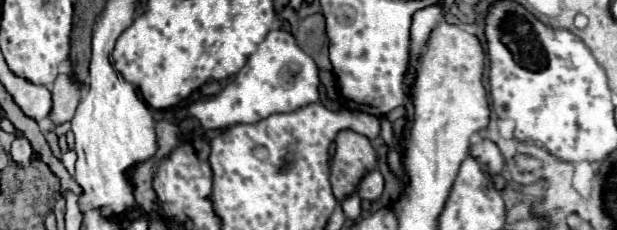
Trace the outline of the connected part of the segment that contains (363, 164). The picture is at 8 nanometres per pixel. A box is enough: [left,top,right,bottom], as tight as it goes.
[330,130,378,202]

